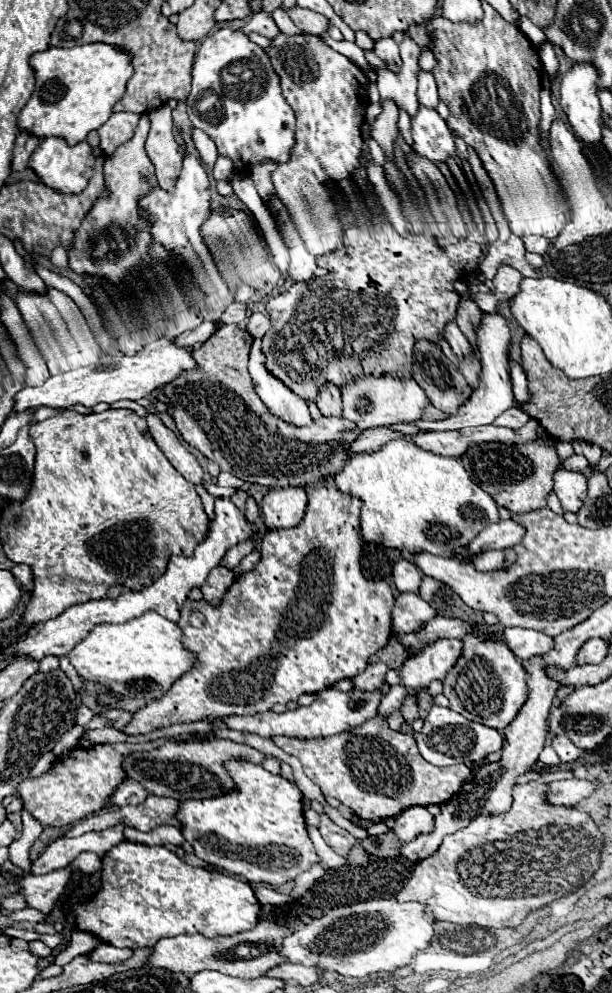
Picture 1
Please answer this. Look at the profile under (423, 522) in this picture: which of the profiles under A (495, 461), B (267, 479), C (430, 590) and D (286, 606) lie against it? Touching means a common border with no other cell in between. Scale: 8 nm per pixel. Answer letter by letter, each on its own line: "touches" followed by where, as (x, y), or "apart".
A: touches (476, 483)
B: touches (341, 468)
C: apart
D: touches (359, 508)

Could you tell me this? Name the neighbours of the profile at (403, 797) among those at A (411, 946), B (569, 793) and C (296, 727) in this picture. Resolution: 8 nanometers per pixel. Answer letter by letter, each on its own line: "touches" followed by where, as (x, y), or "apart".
A: apart
B: apart
C: touches (325, 736)

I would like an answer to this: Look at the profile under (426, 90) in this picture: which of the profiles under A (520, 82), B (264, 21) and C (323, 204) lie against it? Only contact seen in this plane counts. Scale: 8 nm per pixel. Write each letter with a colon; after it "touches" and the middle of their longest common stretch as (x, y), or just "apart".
A: touches (436, 85)
B: apart
C: apart

